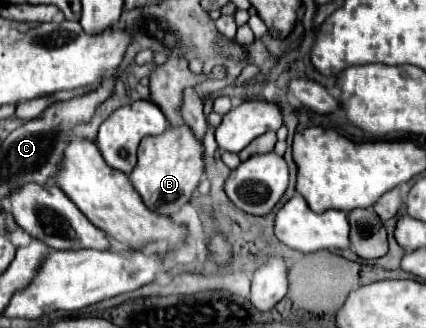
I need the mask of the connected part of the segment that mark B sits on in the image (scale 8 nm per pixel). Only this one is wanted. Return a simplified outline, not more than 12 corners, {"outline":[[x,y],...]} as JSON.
{"outline":[[193,130],[143,138],[129,178],[149,210],[173,216],[205,170]]}

